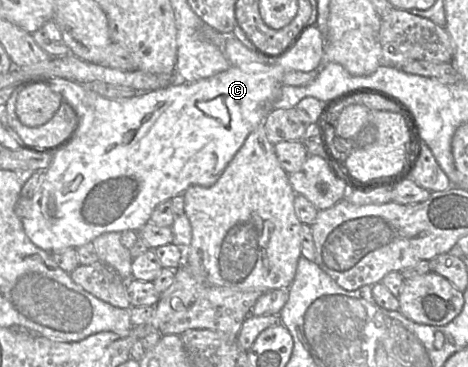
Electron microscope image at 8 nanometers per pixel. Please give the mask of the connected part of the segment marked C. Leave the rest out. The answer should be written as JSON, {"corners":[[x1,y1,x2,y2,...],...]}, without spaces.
{"corners":[[313,25,304,29,299,42,286,55,279,59,267,58,275,60,275,62,269,62,269,64,248,63,241,66,230,65,225,71,193,83,176,82,161,89,139,92,134,97,127,99,106,98,76,81,59,77,51,78,52,88,60,92,77,110,80,126,73,140,52,154,52,160,46,169,42,182,29,199,29,208,25,210,25,216,21,218,26,235,37,247,52,253,66,248,78,248,107,232,122,232,125,230,138,232,146,223,150,222,150,216,158,204,177,195,182,195,190,186,201,185,208,187,213,185,241,148,248,135,262,125,266,115,274,110,272,103,278,97,278,90,283,85,284,75,288,71,310,72,316,70,322,63,323,53,324,39,318,28]]}

